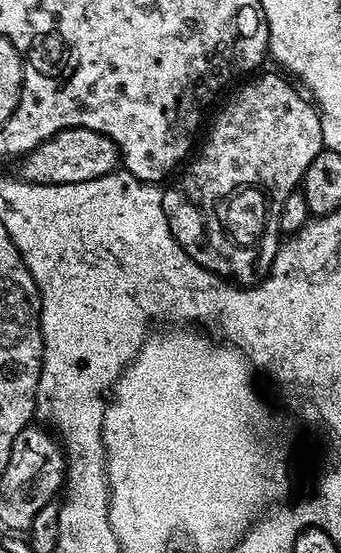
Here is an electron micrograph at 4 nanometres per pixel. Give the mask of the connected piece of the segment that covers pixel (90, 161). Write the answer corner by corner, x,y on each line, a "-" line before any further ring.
67,127
54,137
42,141
19,160
19,178
38,185
74,185
78,181
94,181
106,177
121,166
120,150
102,133
85,127

